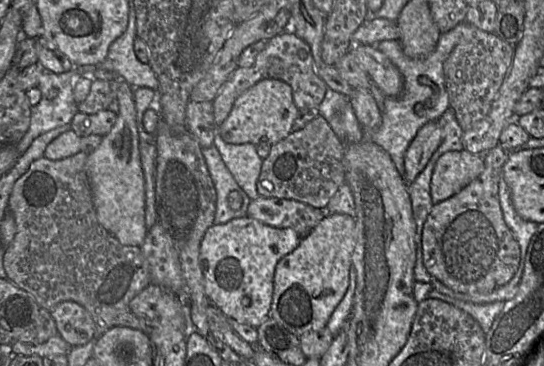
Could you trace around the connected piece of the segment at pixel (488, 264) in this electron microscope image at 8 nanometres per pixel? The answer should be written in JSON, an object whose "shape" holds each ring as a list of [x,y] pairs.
{"shape":[[[500,144],[483,157],[483,172],[460,192],[432,206],[422,230],[423,264],[427,272],[445,286],[459,293],[490,293],[509,282],[520,262],[520,246],[506,225],[498,197],[498,182],[510,151]]]}

